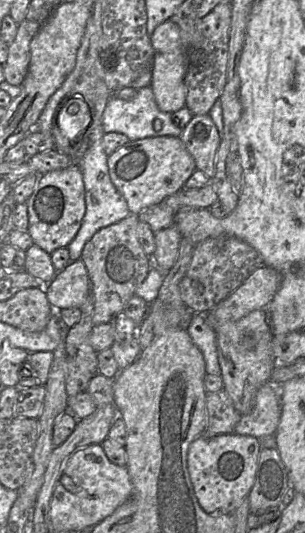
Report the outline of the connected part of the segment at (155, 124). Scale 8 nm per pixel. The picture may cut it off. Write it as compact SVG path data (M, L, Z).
M150 86L138 89L136 96L131 100L112 96L105 107L102 125L105 133L122 133L130 141L159 136L179 137L183 130L174 124L172 113L162 112L158 108Z

